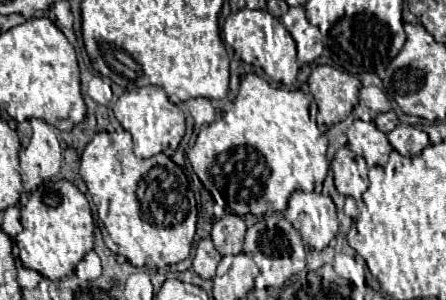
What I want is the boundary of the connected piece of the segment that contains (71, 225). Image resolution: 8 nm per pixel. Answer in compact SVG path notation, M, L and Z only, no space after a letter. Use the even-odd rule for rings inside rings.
M51 180L39 186L35 192L29 194L27 204L21 208L21 226L23 230L17 234L17 246L19 246L19 258L25 268L37 270L49 280L61 280L69 276L75 266L81 262L81 258L93 250L93 216L91 216L91 206L87 198L73 186L69 180Z

